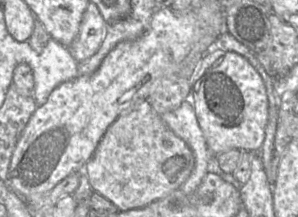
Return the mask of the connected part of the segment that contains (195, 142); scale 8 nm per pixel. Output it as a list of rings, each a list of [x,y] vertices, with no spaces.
[[[185,100],[177,109],[165,112],[160,116],[168,128],[181,138],[193,152],[194,168],[180,186],[182,192],[192,193],[200,185],[203,177],[209,171],[211,160],[216,156],[213,156],[208,148],[190,100]]]

